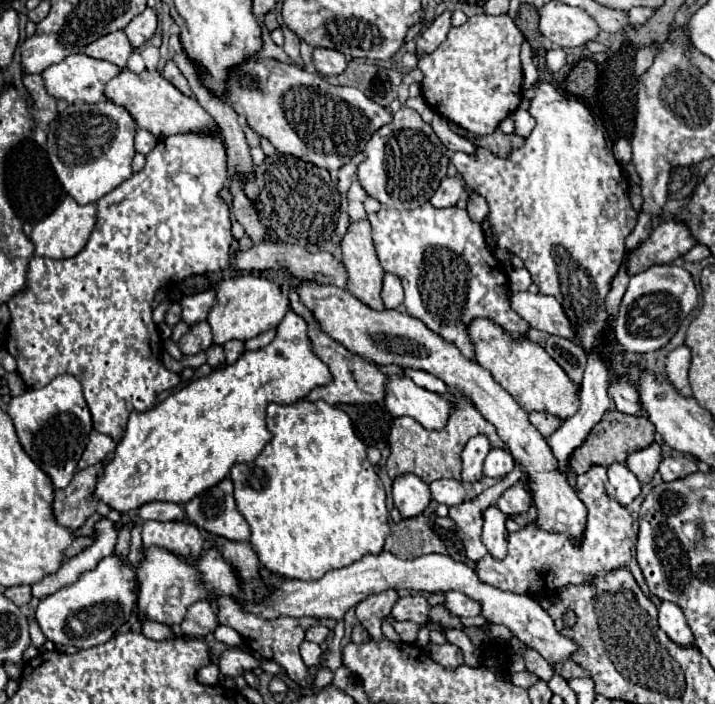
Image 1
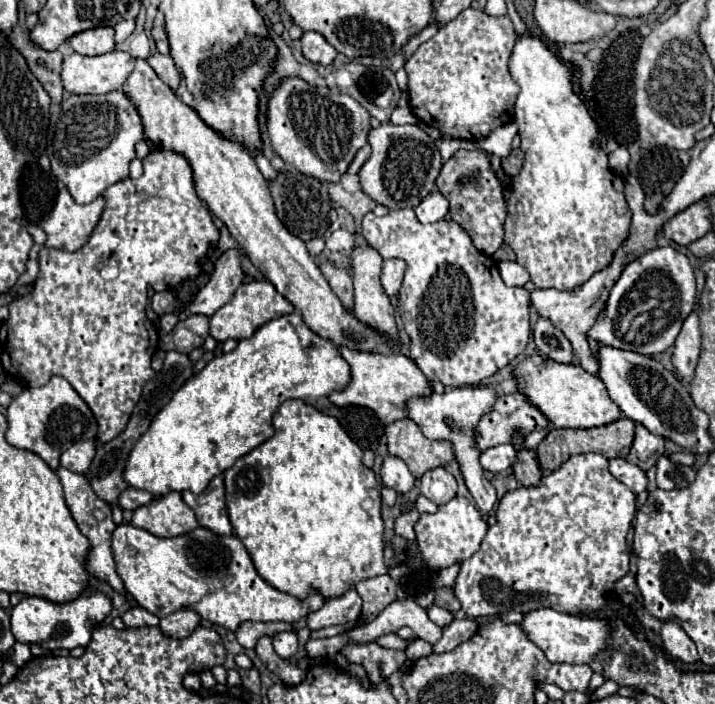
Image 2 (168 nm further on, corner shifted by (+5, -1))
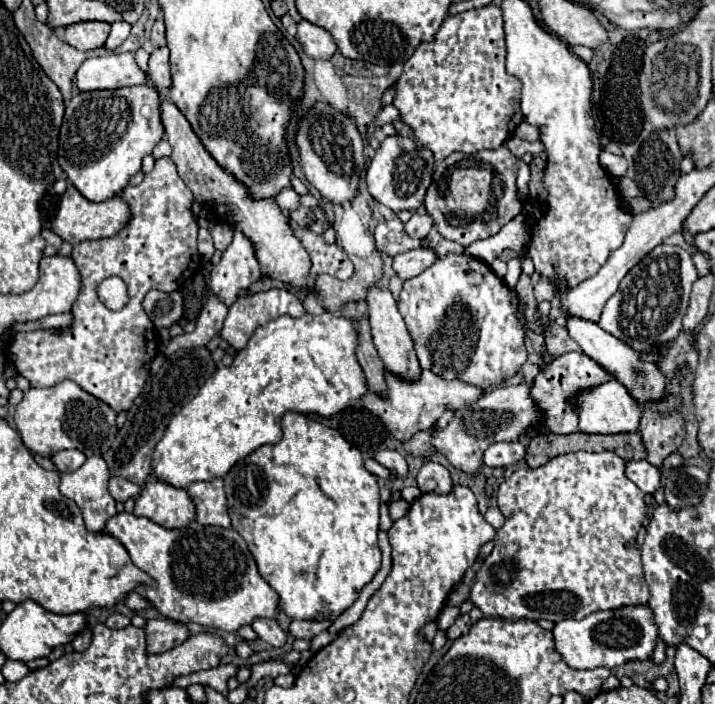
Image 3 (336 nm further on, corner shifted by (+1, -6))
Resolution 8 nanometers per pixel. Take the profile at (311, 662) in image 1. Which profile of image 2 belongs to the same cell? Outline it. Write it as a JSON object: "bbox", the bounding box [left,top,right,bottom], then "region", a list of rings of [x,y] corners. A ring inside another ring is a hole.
{"bbox":[273,632,297,658],"region":[[[277,632],[273,634],[273,648],[281,658],[291,658],[297,650],[297,636],[293,632]]]}

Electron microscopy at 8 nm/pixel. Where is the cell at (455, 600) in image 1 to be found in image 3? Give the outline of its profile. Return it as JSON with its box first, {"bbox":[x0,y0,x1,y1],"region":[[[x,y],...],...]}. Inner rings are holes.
{"bbox":[469,451,649,623],"region":[[[577,451],[577,453],[567,453],[561,457],[555,457],[553,461],[545,463],[543,467],[537,467],[537,469],[517,469],[497,491],[497,503],[499,503],[499,511],[505,517],[505,523],[497,531],[499,539],[495,539],[495,547],[493,547],[491,555],[483,561],[483,567],[475,575],[475,583],[471,587],[469,601],[475,607],[479,607],[483,611],[483,615],[487,615],[487,617],[531,619],[531,621],[549,619],[553,623],[557,623],[561,619],[583,619],[595,611],[621,609],[621,607],[629,607],[629,605],[631,607],[645,605],[649,601],[649,589],[647,589],[647,583],[643,577],[641,555],[639,555],[635,537],[637,537],[637,531],[641,529],[641,523],[647,515],[647,503],[645,503],[645,493],[641,493],[639,487],[625,477],[625,465],[627,463],[611,451],[603,451],[603,453]]]}

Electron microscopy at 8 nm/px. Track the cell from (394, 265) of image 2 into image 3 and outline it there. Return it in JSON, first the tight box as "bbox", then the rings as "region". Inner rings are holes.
{"bbox":[393,249,437,281],"region":[[[413,249],[409,253],[401,253],[401,255],[393,257],[393,269],[395,269],[395,275],[401,281],[407,281],[411,277],[417,277],[435,259],[437,257],[435,257],[435,253],[431,249]]]}

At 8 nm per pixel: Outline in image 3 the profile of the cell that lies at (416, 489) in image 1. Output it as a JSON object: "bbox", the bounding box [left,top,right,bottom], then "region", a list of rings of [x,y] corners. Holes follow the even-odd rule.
{"bbox":[375,449,409,479],"region":[[[393,449],[379,451],[379,453],[375,453],[375,459],[377,459],[383,467],[387,467],[395,477],[399,477],[399,479],[405,479],[407,473],[409,473],[407,461],[405,461],[405,457],[403,457],[399,451],[393,451]]]}

